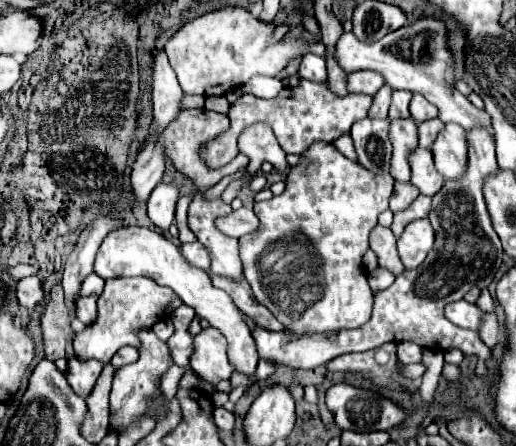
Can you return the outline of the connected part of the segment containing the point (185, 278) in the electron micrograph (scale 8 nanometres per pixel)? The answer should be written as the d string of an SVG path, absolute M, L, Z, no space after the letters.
M121 226L119 230L113 230L103 240L97 258L95 258L95 272L101 278L117 278L117 276L147 276L153 278L159 286L171 288L175 294L181 296L181 300L195 310L197 316L205 318L213 328L217 328L227 338L227 356L235 372L241 372L245 376L253 376L257 368L257 348L255 340L251 336L249 326L243 320L243 314L233 304L231 296L219 288L215 288L207 276L207 272L187 266L183 262L179 248L157 234L155 230L141 228L141 226Z

